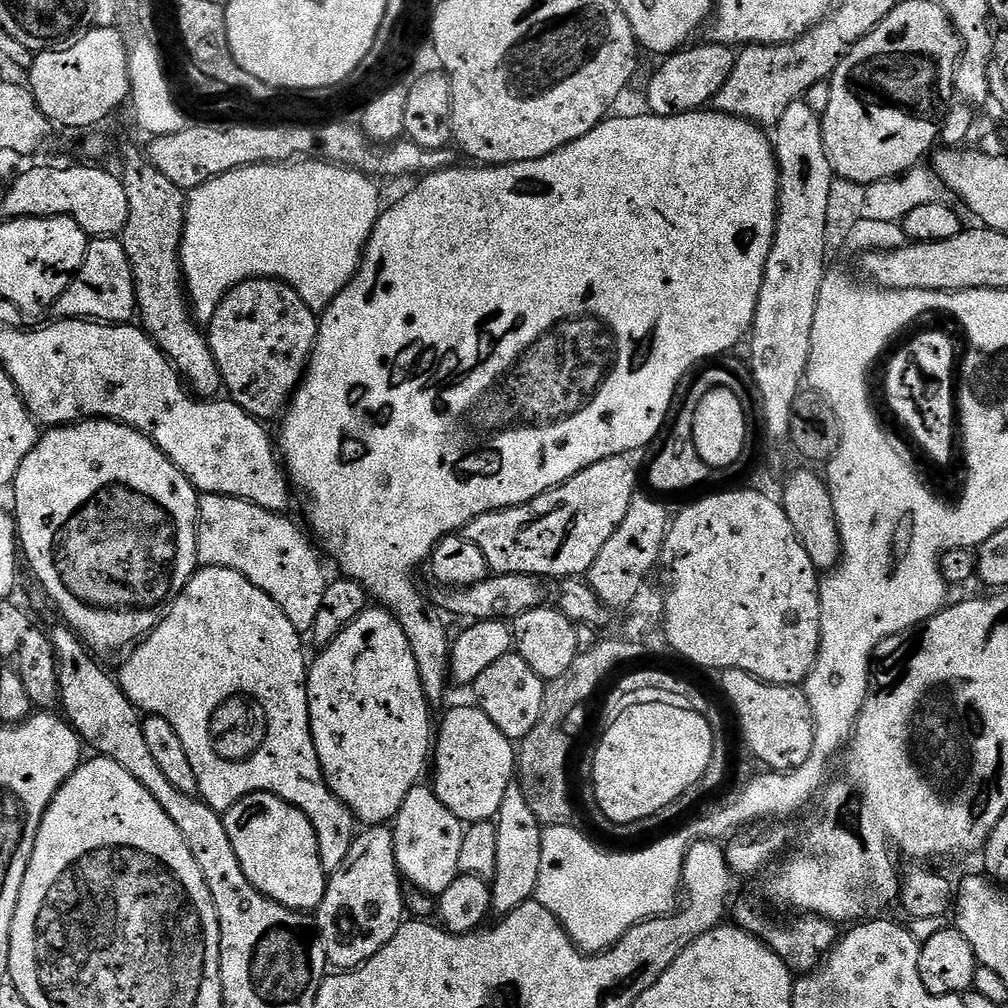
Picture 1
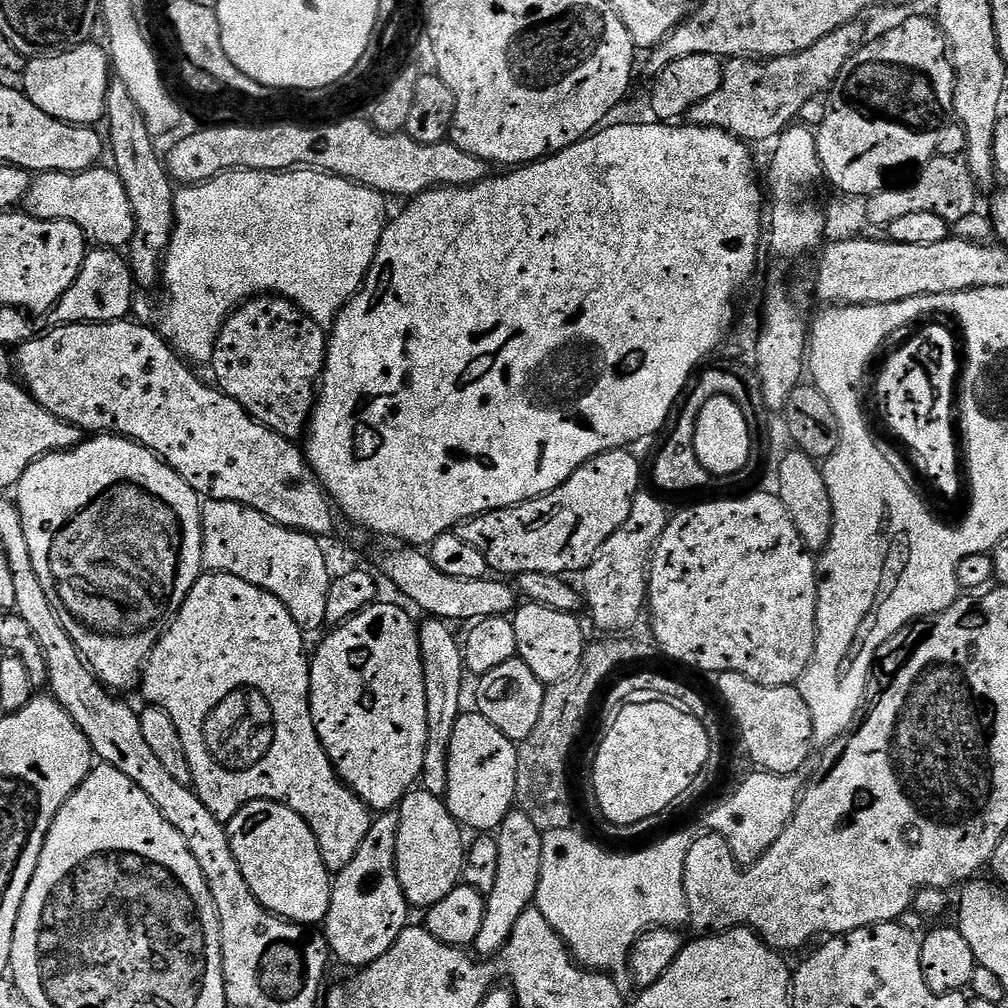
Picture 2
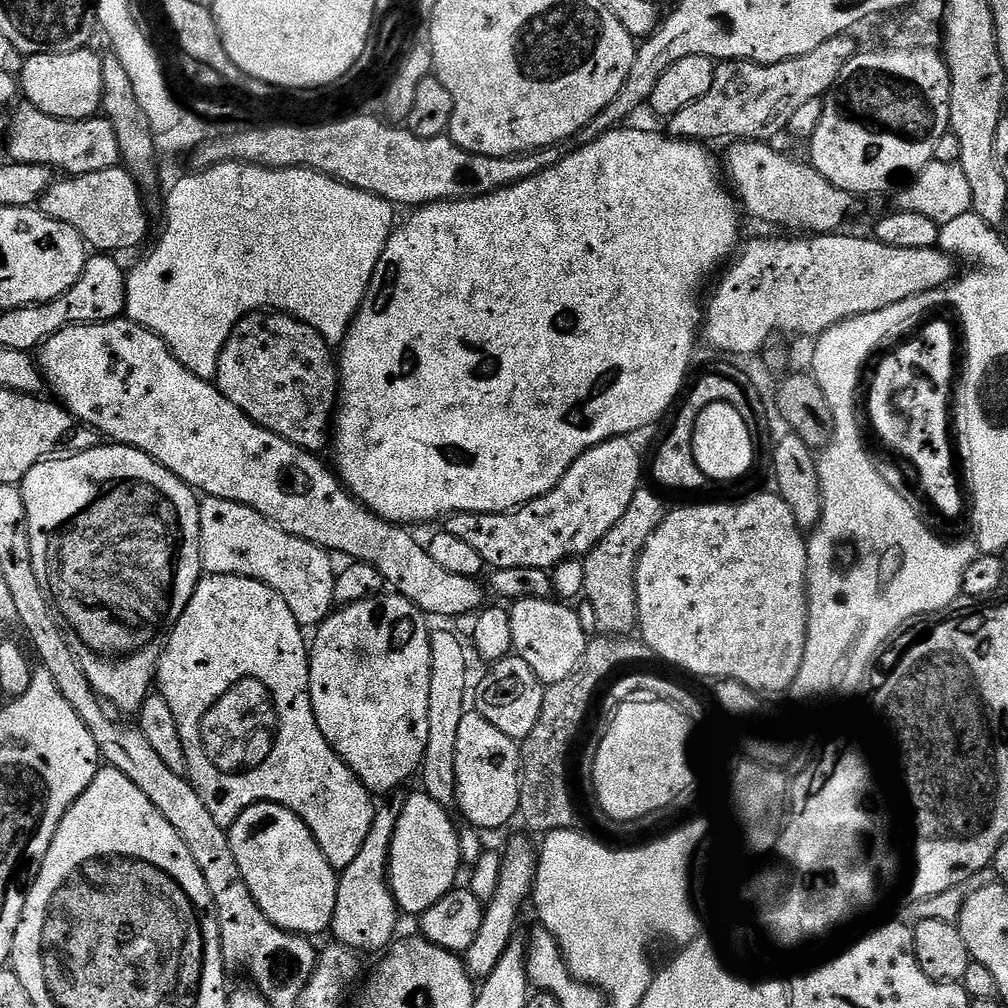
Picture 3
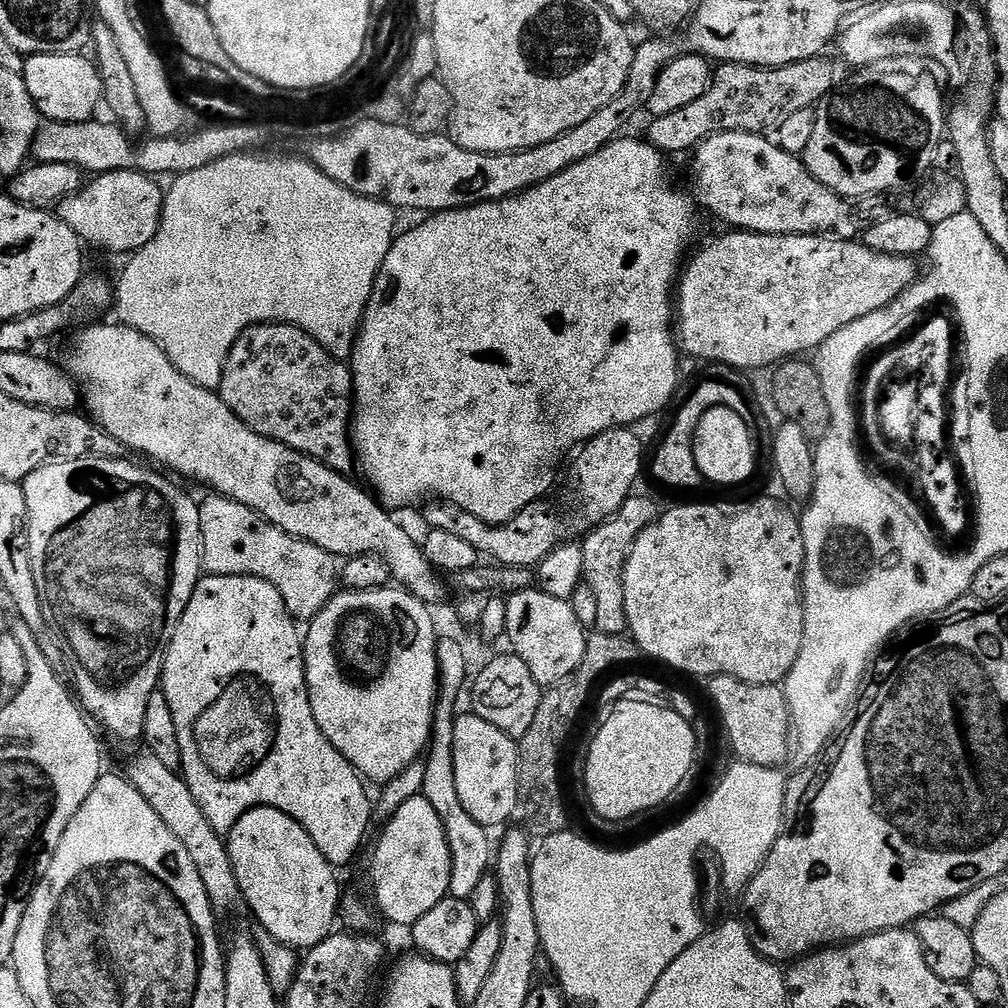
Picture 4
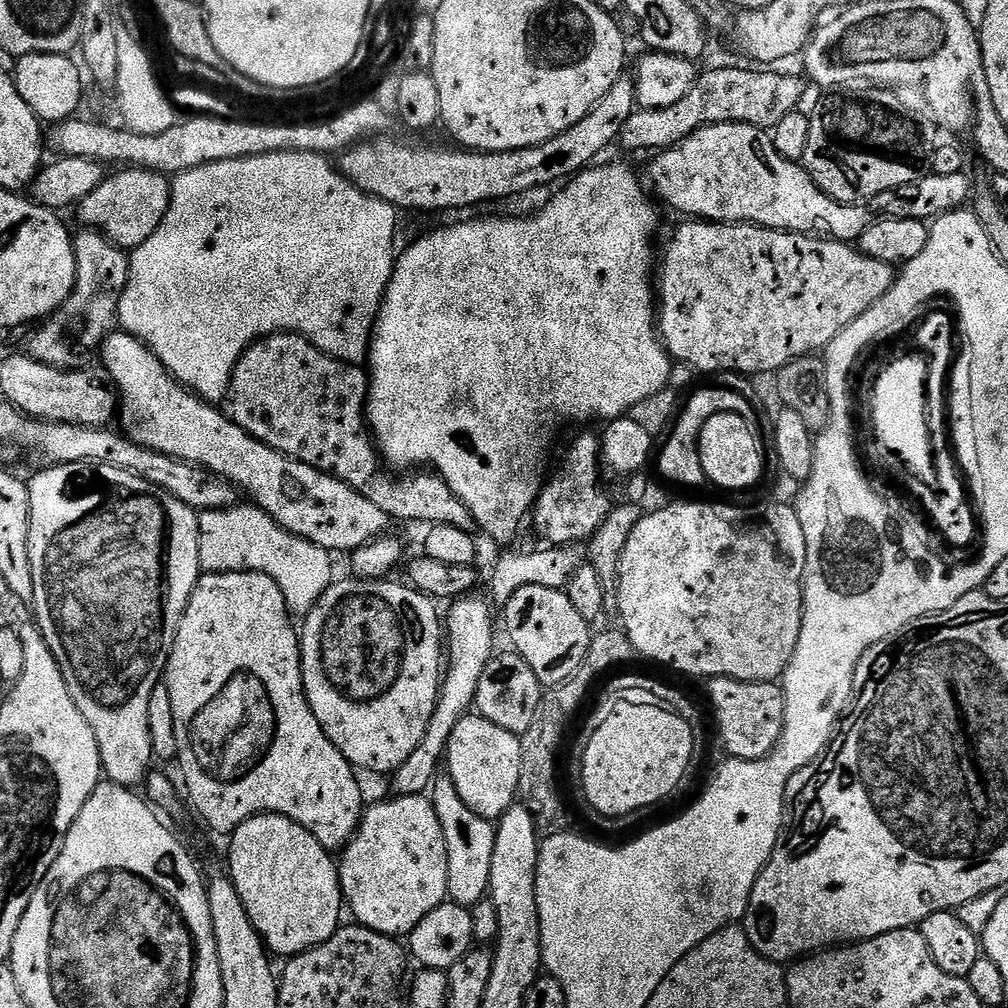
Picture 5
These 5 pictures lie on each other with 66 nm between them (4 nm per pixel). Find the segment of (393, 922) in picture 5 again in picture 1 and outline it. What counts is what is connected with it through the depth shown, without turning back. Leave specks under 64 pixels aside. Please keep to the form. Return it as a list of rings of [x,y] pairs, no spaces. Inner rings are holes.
[[[417,786],[406,794],[406,802],[402,802],[392,828],[392,845],[396,851],[396,867],[401,877],[412,883],[417,892],[427,892],[429,896],[438,898],[460,875],[458,858],[462,855],[462,838],[466,827],[437,798],[431,787]]]

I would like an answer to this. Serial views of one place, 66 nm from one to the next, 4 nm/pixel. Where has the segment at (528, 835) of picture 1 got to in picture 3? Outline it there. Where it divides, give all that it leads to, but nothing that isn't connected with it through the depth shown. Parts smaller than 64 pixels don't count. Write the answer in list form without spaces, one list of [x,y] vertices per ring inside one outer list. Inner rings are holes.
[[[524,836],[514,837],[502,848],[502,874],[498,874],[498,890],[494,890],[494,898],[487,901],[482,918],[482,930],[478,930],[474,942],[470,942],[470,946],[462,954],[464,969],[473,981],[482,982],[488,977],[498,966],[498,958],[502,958],[509,944],[513,943],[512,931],[516,928],[524,903],[529,903],[532,887],[536,885],[537,859],[537,849]]]

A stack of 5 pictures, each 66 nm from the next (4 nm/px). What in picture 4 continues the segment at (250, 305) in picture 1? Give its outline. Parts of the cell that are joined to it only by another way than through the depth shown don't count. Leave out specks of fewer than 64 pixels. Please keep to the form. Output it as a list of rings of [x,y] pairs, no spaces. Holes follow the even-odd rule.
[[[256,324],[240,334],[238,342],[224,360],[224,373],[218,389],[220,401],[254,434],[277,440],[290,450],[322,462],[335,472],[351,473],[354,453],[350,421],[354,411],[352,369],[343,360],[335,360],[317,340],[301,328],[289,324]]]

